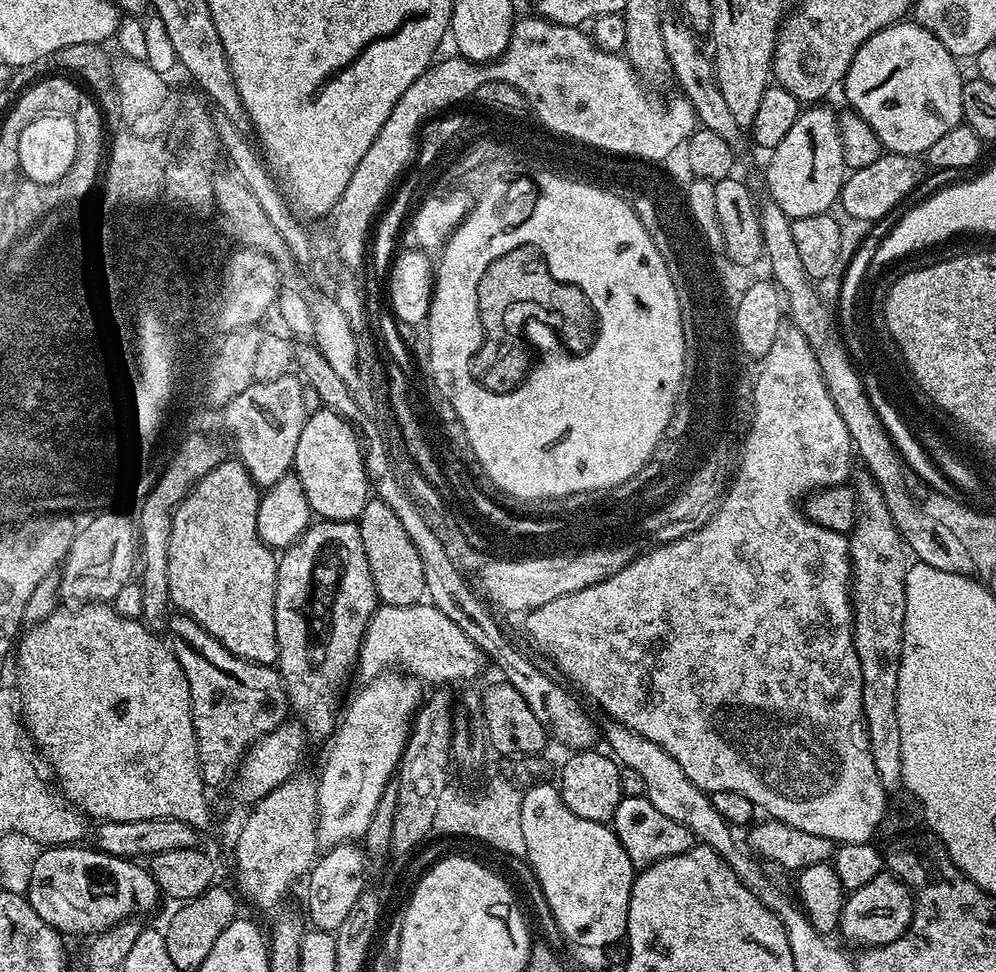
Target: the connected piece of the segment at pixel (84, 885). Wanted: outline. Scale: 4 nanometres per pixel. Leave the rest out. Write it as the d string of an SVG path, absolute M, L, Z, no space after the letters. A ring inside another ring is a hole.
M48 846L38 853L26 895L42 922L61 934L77 933L88 938L123 920L139 917L139 912L150 911L156 899L161 899L162 893L145 865L143 868L140 862L101 855L95 847L84 847ZM100 864L104 867L101 888Z

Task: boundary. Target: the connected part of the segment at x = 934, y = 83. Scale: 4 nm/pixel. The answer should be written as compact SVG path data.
M915 22L894 23L888 28L878 30L860 47L858 54L854 54L854 58L848 67L848 72L844 75L842 81L844 96L848 99L847 107L869 124L870 129L874 130L874 134L879 138L884 150L897 152L903 156L923 157L930 150L930 146L934 146L934 142L938 142L938 138L942 138L942 134L946 134L946 130L954 130L954 126L958 126L963 121L962 90L964 89L965 77L963 75L960 76L960 68L956 64L959 64L957 57L952 56L950 50L946 50L946 46L942 46L942 42L938 42L938 38L934 38L934 34L930 34L930 30L926 30Z

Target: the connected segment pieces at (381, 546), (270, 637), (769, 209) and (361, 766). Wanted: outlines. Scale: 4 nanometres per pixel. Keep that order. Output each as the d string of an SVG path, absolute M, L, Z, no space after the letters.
M370 498L362 510L358 523L377 597L383 603L394 606L421 603L425 595L421 559L418 558L413 543L407 538L405 529L398 522L397 515L382 500Z
M231 458L221 459L220 465L206 478L202 478L192 489L192 492L176 508L172 516L172 529L170 530L170 560L168 566L168 577L170 578L170 590L168 599L171 607L177 613L190 617L198 626L204 628L211 634L214 639L222 644L232 655L240 659L248 660L252 664L275 665L277 663L276 655L278 654L278 642L276 641L276 631L274 630L274 590L276 589L276 566L278 556L273 549L267 548L266 545L258 538L258 506L260 505L261 489L257 488L250 478L246 466L241 464L239 459Z
M771 198L765 199L758 208L760 214L760 225L762 226L762 242L764 243L764 251L766 253L766 264L772 267L770 273L771 279L782 289L783 295L786 297L786 312L790 317L791 323L798 326L798 330L802 330L804 337L810 342L810 346L816 352L816 361L820 367L820 373L824 375L824 381L828 387L830 398L834 402L834 406L838 410L838 414L842 414L842 422L846 422L846 430L850 430L852 435L852 443L854 445L855 455L862 463L868 467L867 472L871 479L876 481L880 487L880 493L884 495L886 506L890 510L890 518L894 522L894 526L900 532L900 539L906 545L907 551L919 563L926 566L934 566L934 570L946 570L946 574L962 574L963 576L972 576L976 572L975 564L970 560L969 551L962 546L961 540L957 539L957 535L949 529L942 526L939 522L934 522L933 518L923 512L920 506L917 506L918 501L912 496L909 485L904 485L904 472L906 476L906 461L900 456L900 452L894 446L892 436L886 434L886 426L882 426L882 418L878 418L878 414L874 410L874 406L870 406L870 398L864 389L864 382L860 379L859 372L856 371L855 364L852 363L852 357L849 355L849 349L836 337L836 332L832 329L832 316L828 313L828 308L824 305L822 297L816 293L817 285L806 274L806 266L802 266L802 257L798 254L798 246L794 243L794 230L792 229L793 219L787 216L782 210L782 206L778 206Z
M389 670L384 675L376 676L372 680L367 681L363 685L365 687L353 698L348 704L348 709L343 709L342 719L337 723L334 735L331 737L330 743L327 745L328 757L324 760L324 769L318 772L316 781L316 839L321 845L331 846L333 844L347 844L349 842L359 841L366 834L366 830L370 826L370 818L374 818L374 810L378 806L378 798L382 798L382 790L397 775L397 768L400 765L400 759L403 756L403 750L407 746L410 725L413 722L413 716L417 713L417 709L422 704L422 695L420 689L422 684L413 676L401 674L396 670Z

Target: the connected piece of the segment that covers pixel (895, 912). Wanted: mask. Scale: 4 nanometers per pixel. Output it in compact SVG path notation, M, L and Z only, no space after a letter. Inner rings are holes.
M885 870L878 874L878 878L866 882L866 886L854 890L845 899L840 915L839 935L844 935L850 943L860 944L859 946L889 944L912 925L913 907L913 889Z

